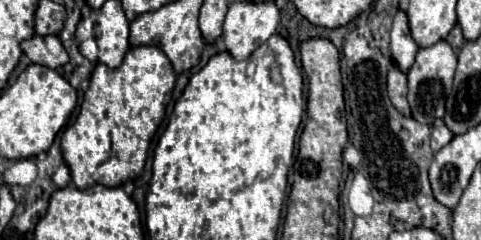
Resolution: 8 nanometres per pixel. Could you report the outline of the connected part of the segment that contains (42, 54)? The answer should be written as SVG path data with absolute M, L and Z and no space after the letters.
M34 34L30 40L22 42L22 50L34 64L42 64L46 68L60 68L68 62L68 54L58 36Z

